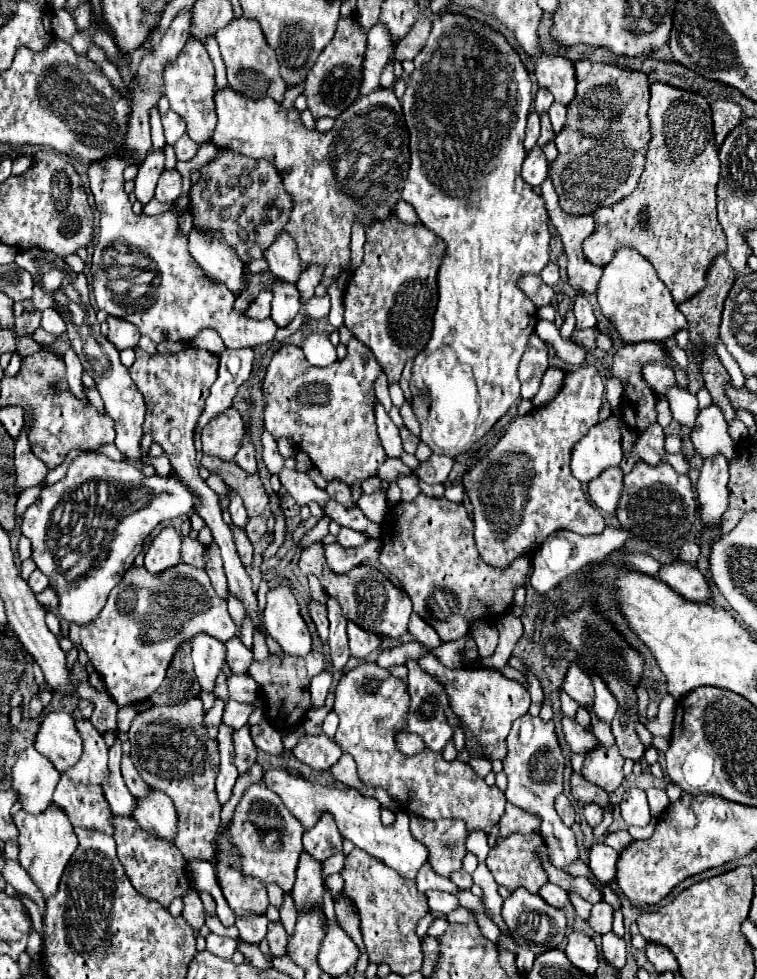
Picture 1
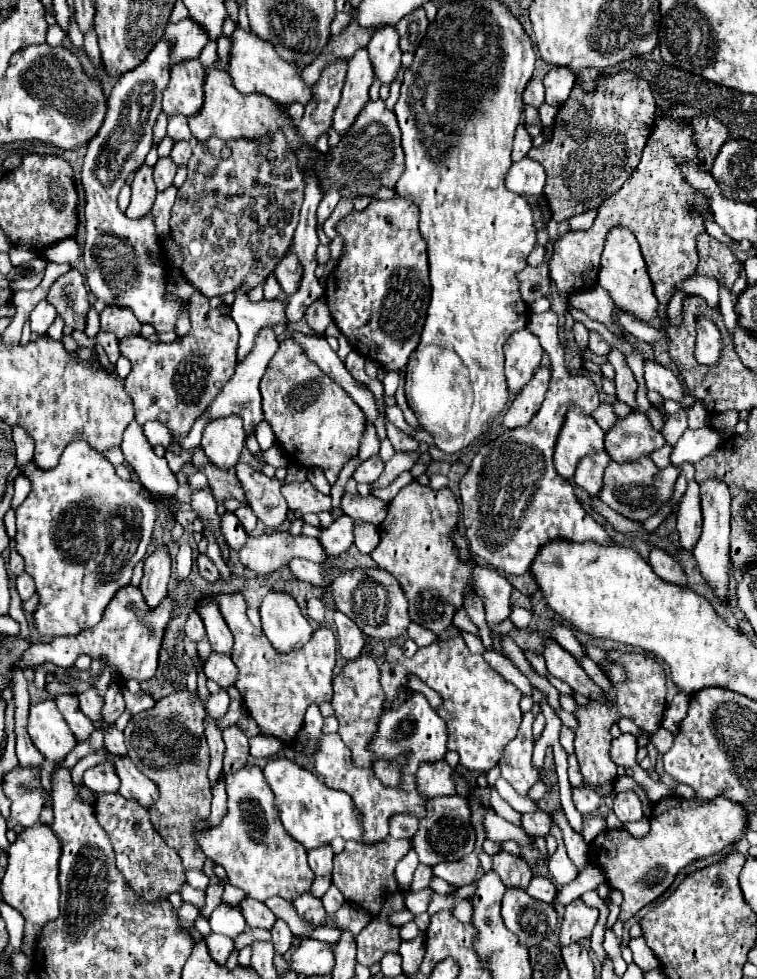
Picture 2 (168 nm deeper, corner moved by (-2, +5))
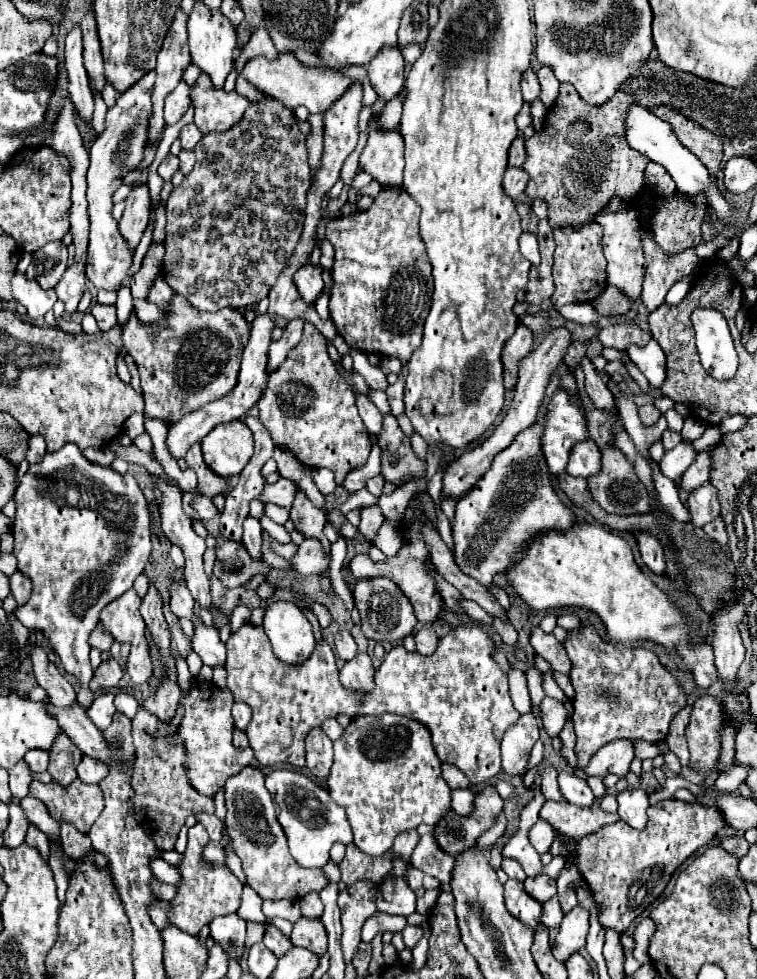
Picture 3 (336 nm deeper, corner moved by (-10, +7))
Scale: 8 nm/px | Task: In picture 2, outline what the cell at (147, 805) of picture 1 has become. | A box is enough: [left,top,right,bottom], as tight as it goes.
[106,754,158,808]

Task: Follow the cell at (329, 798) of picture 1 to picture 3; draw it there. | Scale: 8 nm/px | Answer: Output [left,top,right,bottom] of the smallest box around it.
[266,770,352,866]

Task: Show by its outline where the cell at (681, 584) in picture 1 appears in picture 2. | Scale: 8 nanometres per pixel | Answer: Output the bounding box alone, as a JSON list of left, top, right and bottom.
[648,550,688,586]

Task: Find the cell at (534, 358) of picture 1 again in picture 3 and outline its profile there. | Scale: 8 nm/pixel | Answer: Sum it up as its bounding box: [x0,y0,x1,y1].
[502,326,532,390]

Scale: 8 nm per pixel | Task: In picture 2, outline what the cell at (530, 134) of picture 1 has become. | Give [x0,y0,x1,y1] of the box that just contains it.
[512,124,532,162]

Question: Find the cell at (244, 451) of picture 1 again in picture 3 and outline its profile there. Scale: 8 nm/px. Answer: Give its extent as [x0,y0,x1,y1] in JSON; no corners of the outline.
[264,503,289,524]

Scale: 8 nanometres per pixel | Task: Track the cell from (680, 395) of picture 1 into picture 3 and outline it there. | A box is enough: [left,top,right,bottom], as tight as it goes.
[626,340,666,388]

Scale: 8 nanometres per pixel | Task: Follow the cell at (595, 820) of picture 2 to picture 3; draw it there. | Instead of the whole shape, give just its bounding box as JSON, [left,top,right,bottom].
[540,800,618,842]

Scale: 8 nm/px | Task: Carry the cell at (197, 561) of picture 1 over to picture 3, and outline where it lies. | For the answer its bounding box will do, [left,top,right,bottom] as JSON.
[210,578,260,628]

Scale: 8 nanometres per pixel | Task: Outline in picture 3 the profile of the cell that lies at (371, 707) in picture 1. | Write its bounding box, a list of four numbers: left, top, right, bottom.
[340,654,374,690]

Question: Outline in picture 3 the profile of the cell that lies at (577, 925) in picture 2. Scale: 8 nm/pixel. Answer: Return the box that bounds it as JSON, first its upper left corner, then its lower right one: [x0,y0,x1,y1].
[552,906,588,962]

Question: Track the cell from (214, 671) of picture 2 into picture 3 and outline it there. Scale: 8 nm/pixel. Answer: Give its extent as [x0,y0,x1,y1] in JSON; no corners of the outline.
[192,612,226,666]

